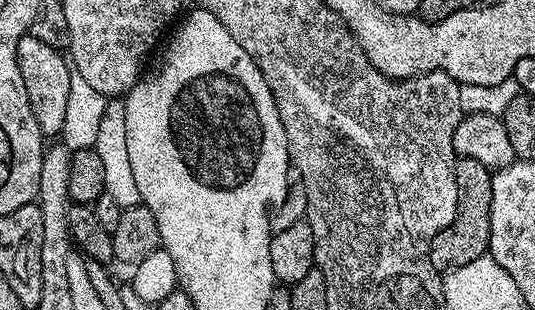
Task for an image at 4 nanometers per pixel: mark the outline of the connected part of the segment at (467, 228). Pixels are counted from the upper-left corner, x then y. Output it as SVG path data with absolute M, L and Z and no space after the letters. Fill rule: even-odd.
M456 159L455 177L457 178L457 214L451 225L431 243L431 261L441 274L451 272L461 266L469 266L473 258L488 255L489 249L489 210L491 209L492 169L481 166L481 162Z

